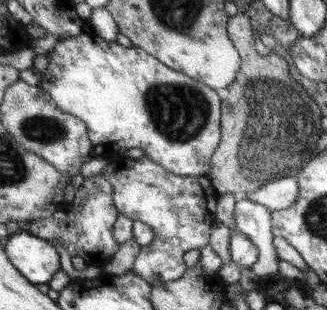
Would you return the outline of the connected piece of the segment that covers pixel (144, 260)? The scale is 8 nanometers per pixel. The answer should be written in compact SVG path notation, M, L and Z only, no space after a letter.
M146 157L137 160L123 158L108 163L101 175L114 185L114 203L115 207L119 209L119 214L125 215L133 221L148 224L154 232L152 243L141 246L131 272L152 285L160 283L160 281L178 281L187 272L187 266L182 258L184 253L192 251L192 249L201 250L210 243L211 230L214 229L216 223L215 209L218 203L218 194L214 192L211 181L206 176L198 178L178 176Z

